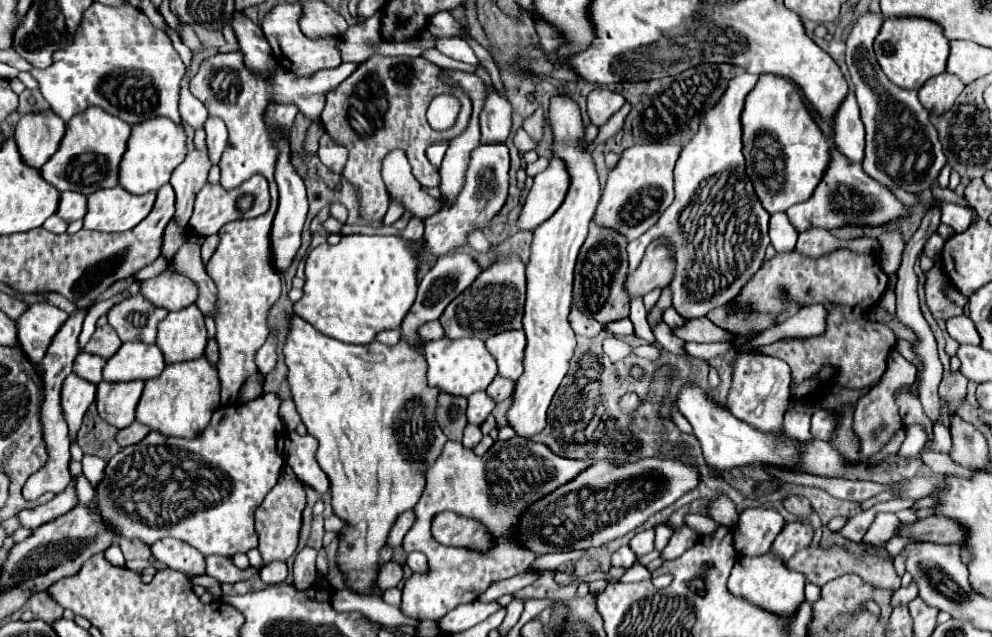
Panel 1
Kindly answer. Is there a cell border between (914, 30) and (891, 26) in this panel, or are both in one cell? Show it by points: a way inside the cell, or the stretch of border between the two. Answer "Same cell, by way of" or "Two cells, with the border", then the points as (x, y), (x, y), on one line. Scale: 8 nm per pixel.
Same cell, by way of (903, 25)

